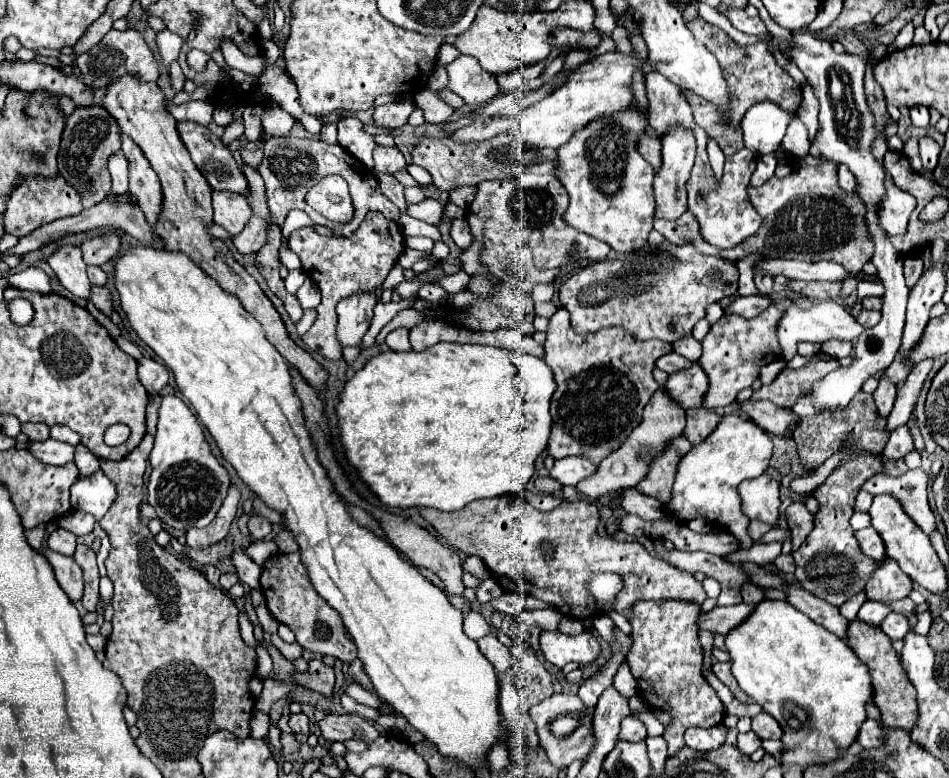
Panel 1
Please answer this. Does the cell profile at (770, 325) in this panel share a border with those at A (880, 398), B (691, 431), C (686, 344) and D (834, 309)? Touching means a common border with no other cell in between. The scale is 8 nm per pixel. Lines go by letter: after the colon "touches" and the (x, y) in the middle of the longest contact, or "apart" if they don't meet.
A: apart
B: touches (706, 407)
C: touches (701, 351)
D: touches (781, 318)

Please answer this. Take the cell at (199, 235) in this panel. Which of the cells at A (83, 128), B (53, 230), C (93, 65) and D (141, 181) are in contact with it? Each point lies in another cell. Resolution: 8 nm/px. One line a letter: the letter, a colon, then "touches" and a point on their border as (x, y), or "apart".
A: touches (112, 117)
B: touches (159, 237)
C: touches (130, 73)
D: touches (153, 171)

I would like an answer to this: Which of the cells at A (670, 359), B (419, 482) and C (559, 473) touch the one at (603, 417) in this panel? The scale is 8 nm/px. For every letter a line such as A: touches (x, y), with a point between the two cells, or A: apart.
A: touches (661, 356)
B: touches (550, 400)
C: touches (578, 456)

